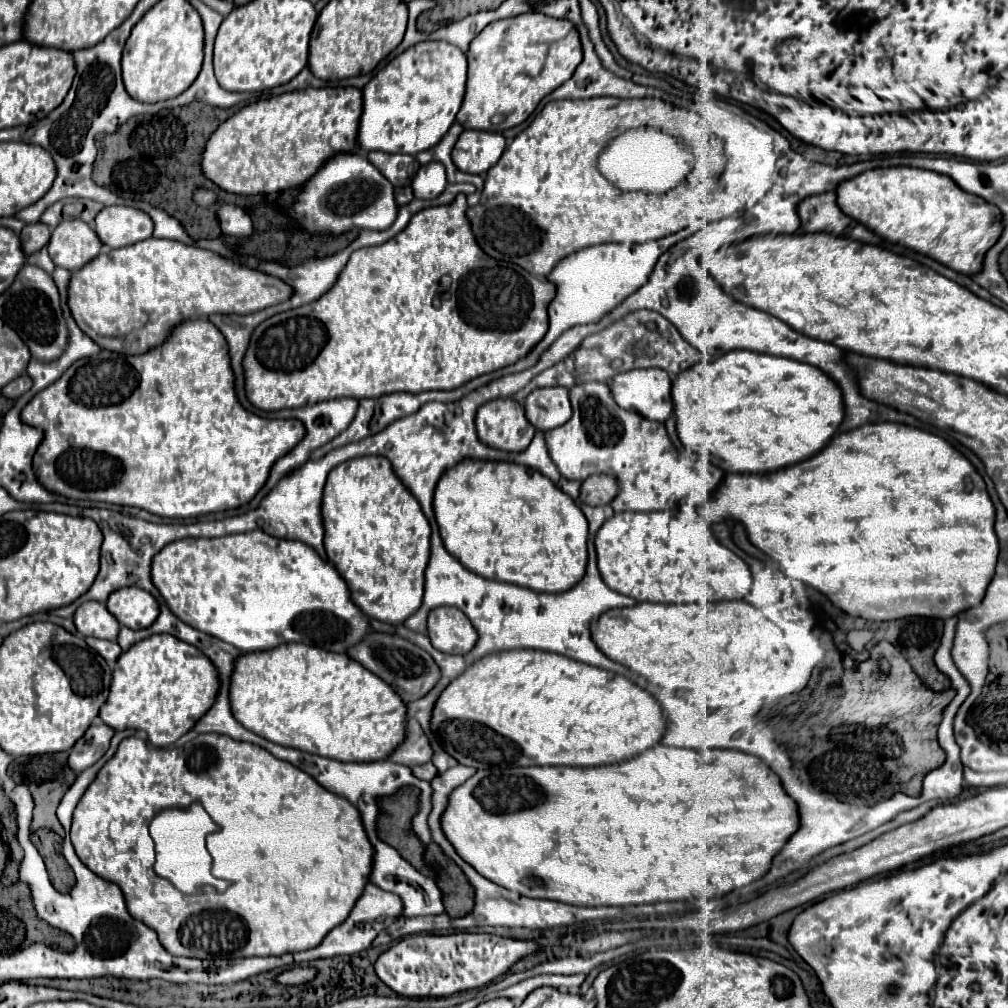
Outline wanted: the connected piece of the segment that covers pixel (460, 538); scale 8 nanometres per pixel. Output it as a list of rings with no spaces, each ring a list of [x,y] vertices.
[[[460,461],[454,469],[448,469],[436,485],[434,515],[446,551],[480,577],[514,583],[542,593],[556,593],[574,587],[586,571],[588,521],[582,509],[548,477],[542,477],[542,473],[534,469],[526,469],[524,465],[508,461]]]

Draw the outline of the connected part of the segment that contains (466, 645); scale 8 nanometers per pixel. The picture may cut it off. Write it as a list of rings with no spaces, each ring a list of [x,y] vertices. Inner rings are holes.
[[[436,607],[430,611],[428,637],[438,651],[456,655],[468,653],[478,639],[468,617],[456,607]]]

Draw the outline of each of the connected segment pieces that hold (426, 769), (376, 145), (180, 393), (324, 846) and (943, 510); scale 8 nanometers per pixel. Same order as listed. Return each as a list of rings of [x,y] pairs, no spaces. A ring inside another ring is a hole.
[[[422,763],[422,765],[412,767],[412,773],[414,773],[414,777],[418,777],[422,781],[430,781],[438,771],[436,771],[436,767],[432,763]]]
[[[424,41],[392,59],[382,71],[378,71],[372,77],[372,81],[362,91],[364,105],[358,123],[358,137],[356,137],[358,147],[366,153],[386,151],[386,153],[408,153],[408,155],[432,149],[450,129],[462,105],[466,87],[466,69],[468,69],[466,55],[458,47],[446,41]]]
[[[190,319],[176,325],[172,333],[168,333],[162,345],[150,349],[144,355],[120,355],[112,351],[100,351],[92,357],[78,359],[74,365],[70,365],[70,369],[66,369],[66,373],[58,381],[54,381],[50,387],[42,389],[30,399],[30,403],[20,413],[20,419],[44,433],[44,439],[40,441],[32,463],[34,463],[34,475],[38,475],[38,481],[42,483],[46,491],[58,493],[70,499],[88,499],[88,501],[140,507],[160,517],[198,517],[206,513],[234,509],[238,505],[248,503],[266,483],[266,477],[274,461],[284,457],[306,433],[302,429],[302,423],[294,419],[264,419],[246,411],[240,405],[234,393],[234,375],[230,369],[226,339],[208,319]]]
[[[194,735],[188,743],[184,743],[182,747],[148,747],[148,741],[136,739],[136,737],[128,737],[120,743],[118,751],[114,753],[114,757],[110,761],[106,761],[106,765],[98,771],[96,779],[90,783],[90,787],[86,789],[86,793],[82,795],[82,801],[76,805],[74,809],[74,819],[72,819],[72,829],[70,829],[70,839],[72,845],[76,849],[76,855],[82,859],[82,863],[86,863],[90,867],[92,873],[96,873],[98,877],[118,885],[124,893],[124,901],[128,907],[128,913],[136,919],[142,921],[144,925],[148,925],[152,931],[156,931],[162,947],[172,953],[172,955],[182,955],[182,957],[198,957],[198,959],[242,959],[242,957],[268,957],[268,955],[284,955],[284,953],[296,953],[296,951],[306,951],[316,947],[336,925],[340,925],[342,921],[346,921],[348,913],[352,911],[354,903],[358,901],[358,897],[364,891],[364,885],[368,883],[370,877],[370,869],[372,869],[372,845],[362,829],[362,821],[360,821],[360,813],[354,805],[350,805],[346,799],[326,791],[324,787],[320,787],[310,775],[302,773],[300,769],[296,769],[294,765],[290,765],[288,761],[276,759],[274,755],[270,755],[266,749],[252,745],[252,743],[242,743],[236,741],[232,737],[226,735]],[[192,801],[200,801],[204,805],[204,809],[208,811],[208,815],[220,825],[220,829],[216,833],[208,835],[208,851],[212,855],[212,871],[216,877],[220,879],[228,879],[230,887],[224,893],[204,893],[204,895],[184,895],[178,889],[174,889],[174,885],[170,885],[170,881],[164,881],[162,877],[154,875],[154,847],[152,847],[152,839],[148,835],[148,823],[152,821],[152,817],[168,807],[188,807]]]
[[[868,423],[858,429],[834,435],[830,443],[816,453],[814,457],[790,465],[786,469],[778,469],[774,473],[750,473],[750,475],[736,475],[730,473],[724,477],[724,481],[714,489],[710,501],[708,501],[708,519],[712,523],[720,523],[724,519],[734,519],[740,521],[746,531],[750,541],[764,553],[768,555],[778,569],[790,577],[798,579],[822,595],[826,595],[838,609],[846,611],[848,615],[870,619],[870,621],[894,621],[894,617],[904,619],[904,617],[936,617],[936,619],[948,619],[954,617],[970,607],[980,605],[988,583],[994,577],[994,567],[996,567],[996,557],[998,557],[998,539],[994,533],[994,505],[990,501],[990,495],[986,491],[984,479],[978,475],[974,465],[958,453],[952,445],[948,445],[944,439],[912,429],[902,423]]]

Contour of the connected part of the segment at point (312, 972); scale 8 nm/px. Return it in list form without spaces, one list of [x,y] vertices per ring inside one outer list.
[[[292,967],[282,971],[280,975],[274,977],[276,983],[280,985],[300,985],[300,983],[308,983],[316,977],[316,969],[312,967]]]

